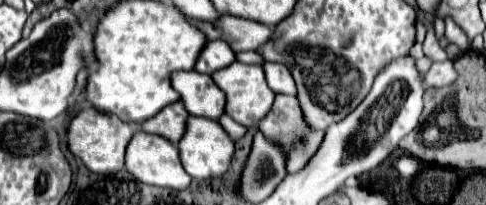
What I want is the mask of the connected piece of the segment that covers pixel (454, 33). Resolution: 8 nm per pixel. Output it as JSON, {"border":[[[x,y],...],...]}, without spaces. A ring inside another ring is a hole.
{"border":[[[444,17],[444,23],[446,23],[446,39],[450,41],[450,43],[456,43],[460,49],[468,49],[470,47],[470,43],[468,43],[468,39],[464,37],[464,33],[462,33],[462,29],[454,23],[454,19],[450,19],[450,17]]]}

